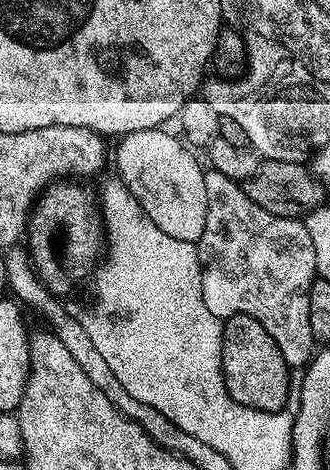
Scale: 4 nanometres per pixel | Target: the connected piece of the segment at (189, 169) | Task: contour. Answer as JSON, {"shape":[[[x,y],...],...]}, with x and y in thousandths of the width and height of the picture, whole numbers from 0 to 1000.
{"shape":[[[473,270],[373,287],[345,319],[355,377],[491,494],[597,517],[624,481],[621,360],[530,283],[503,279]]]}

